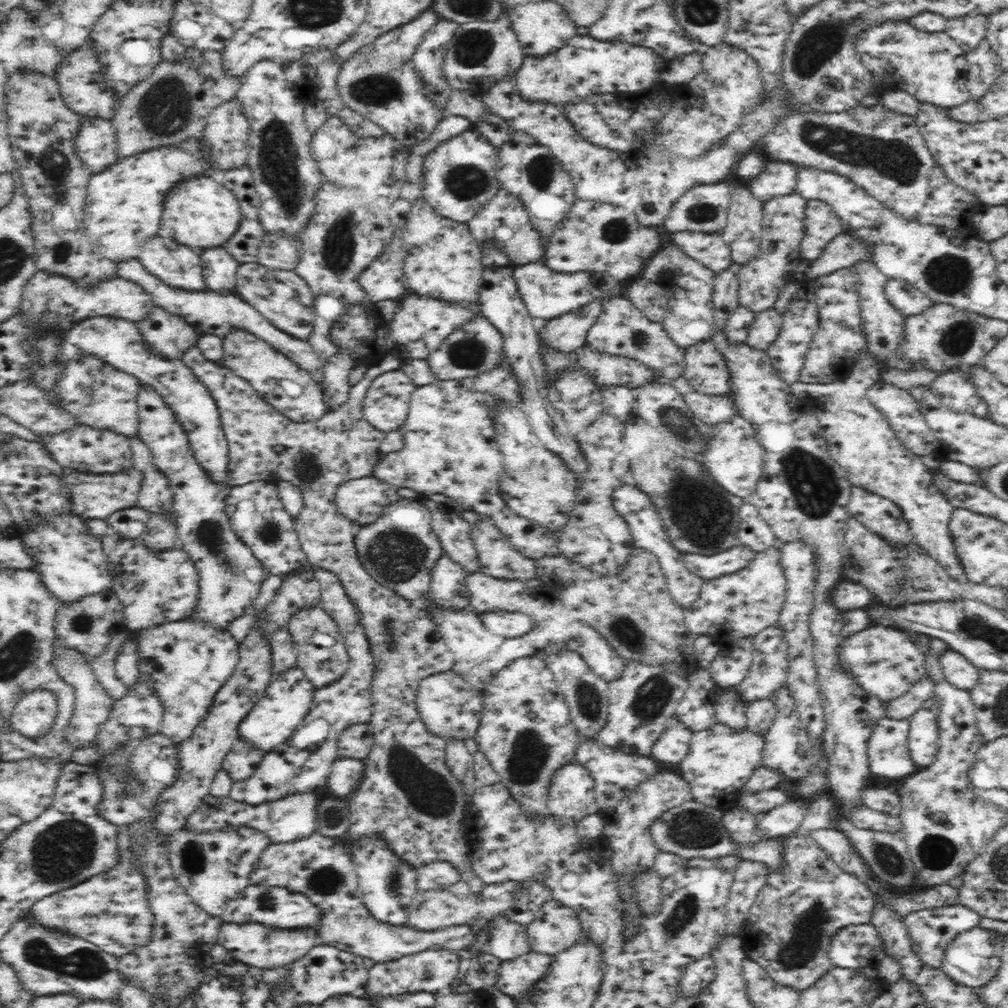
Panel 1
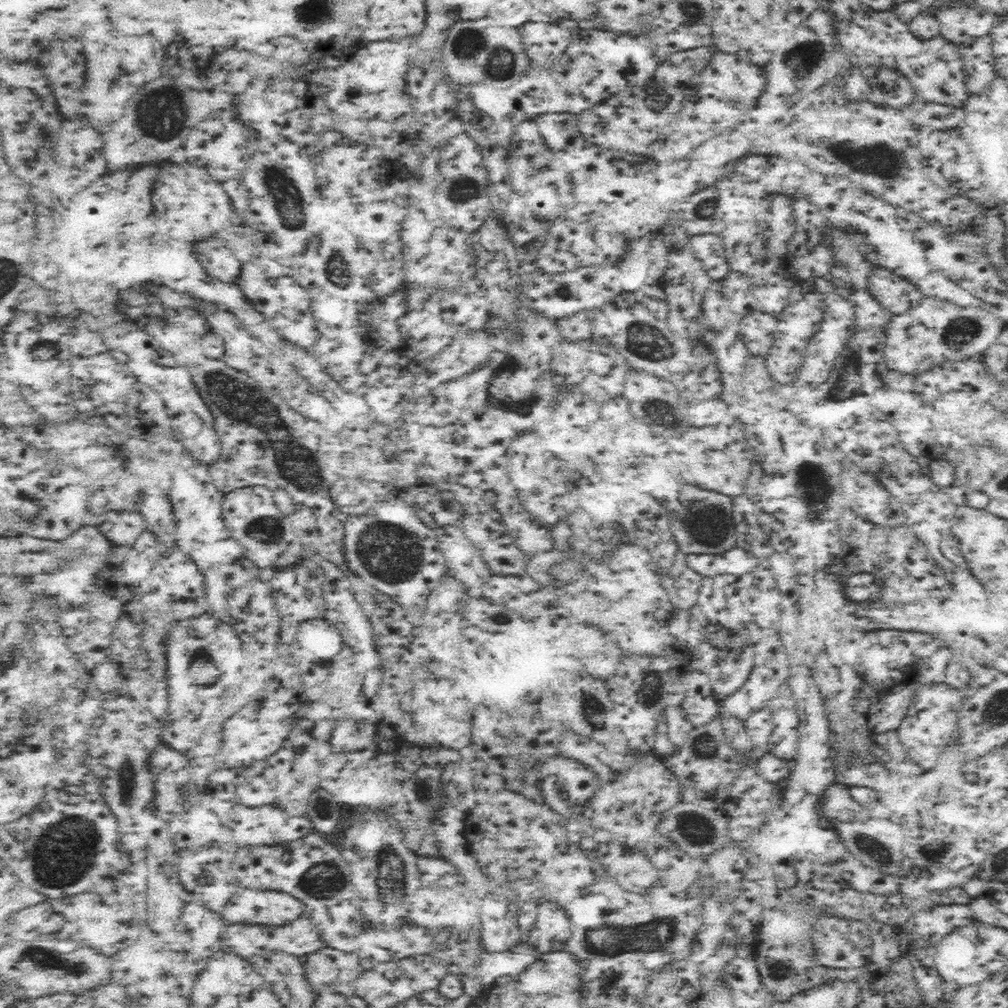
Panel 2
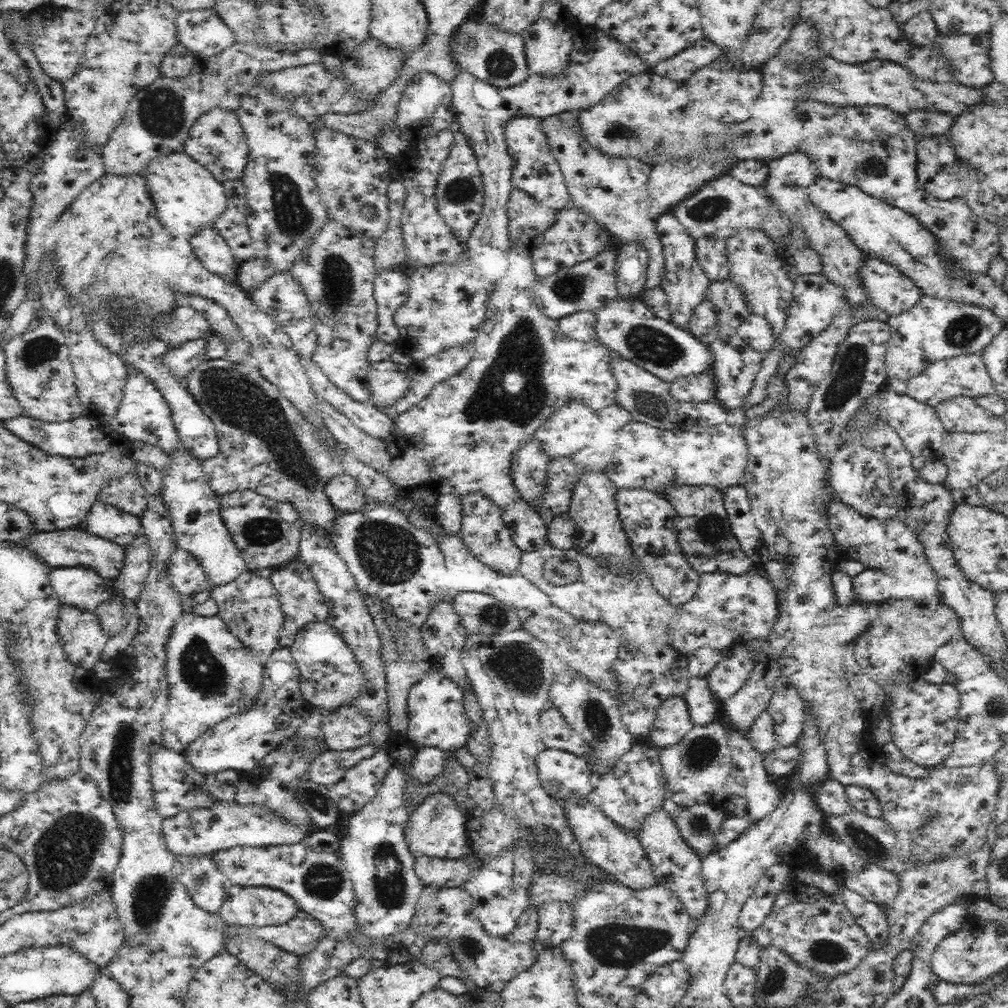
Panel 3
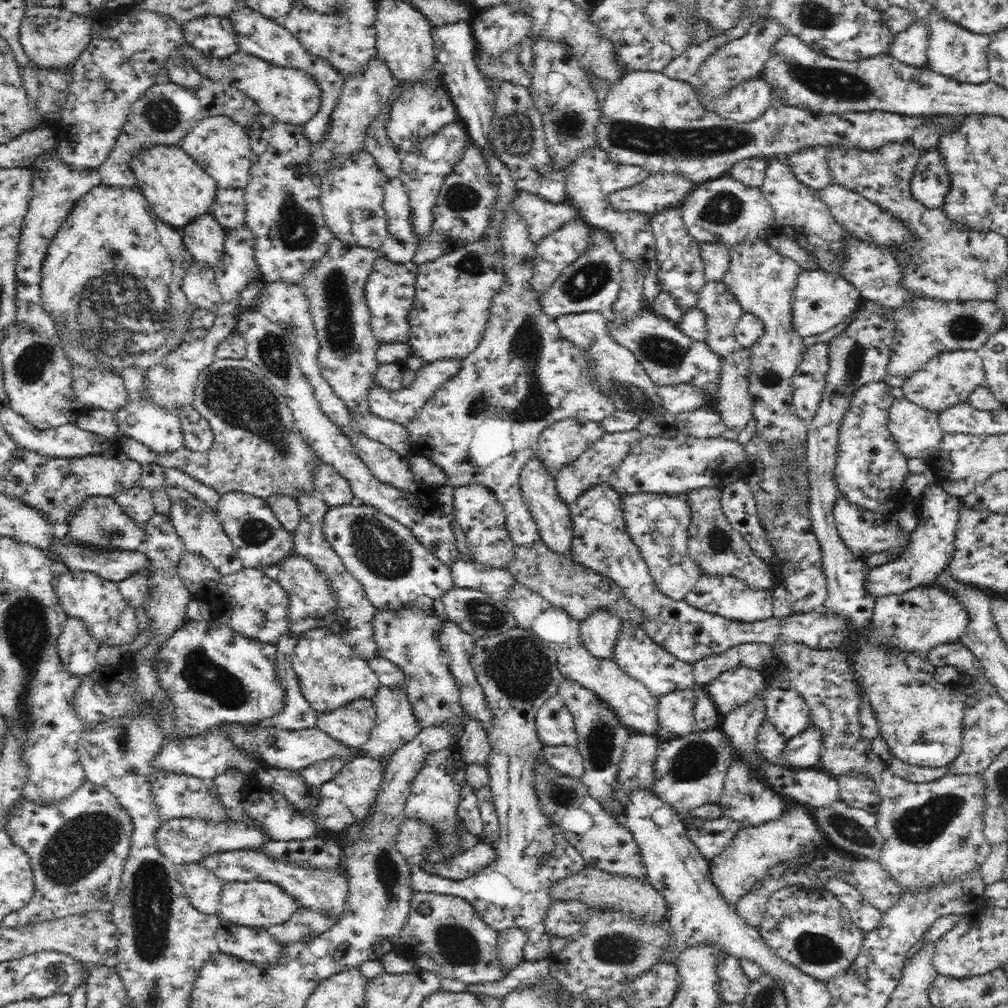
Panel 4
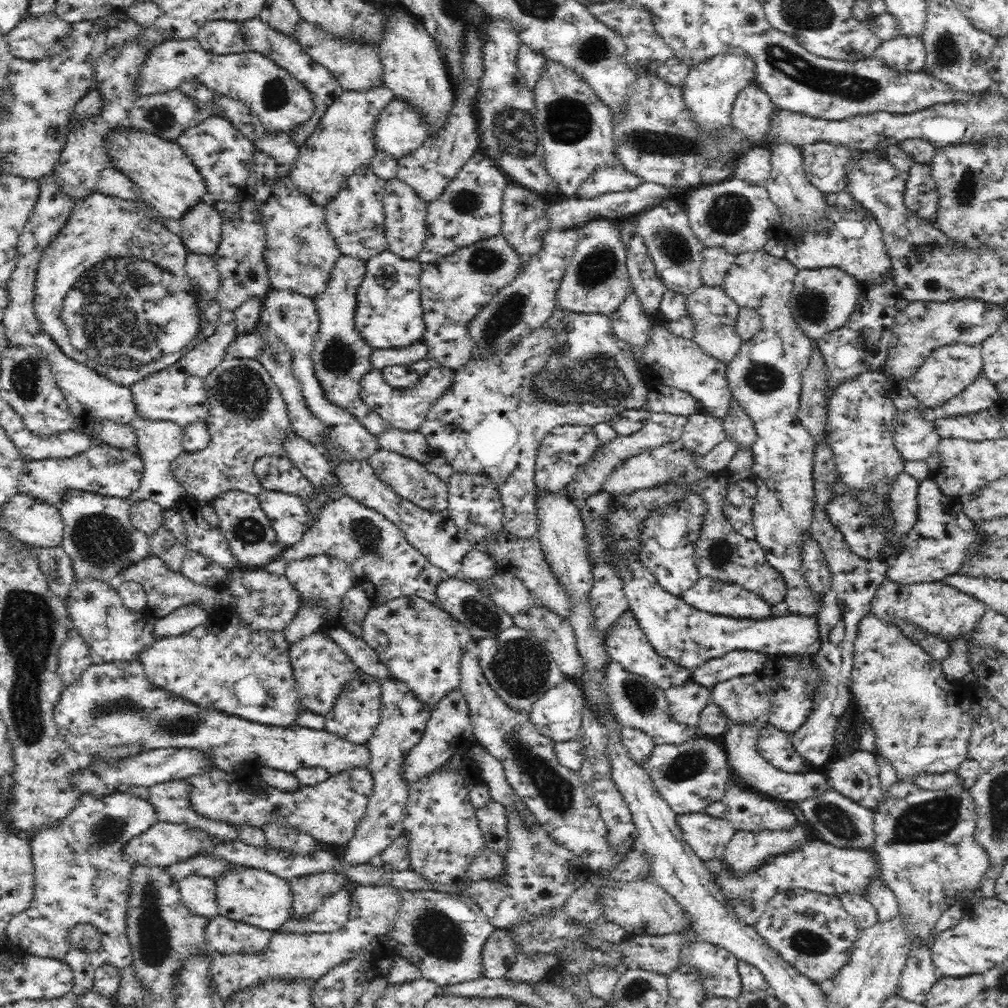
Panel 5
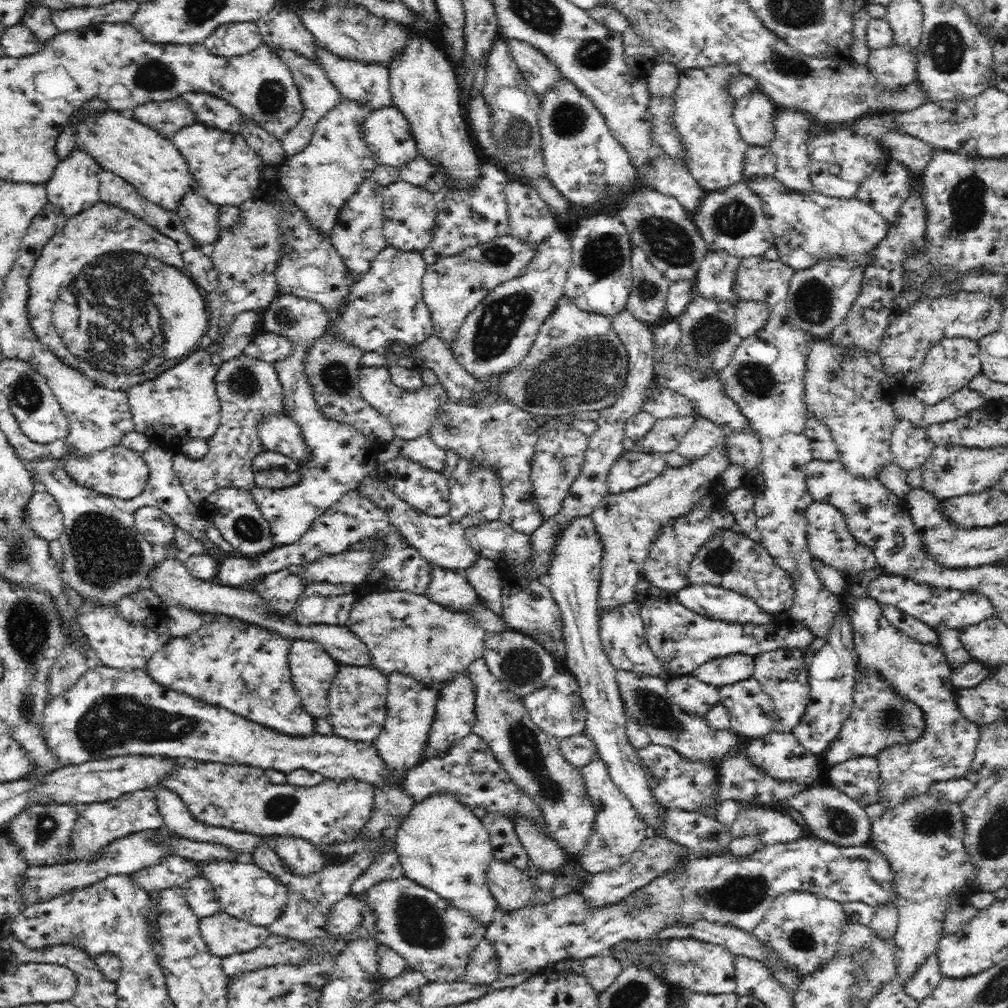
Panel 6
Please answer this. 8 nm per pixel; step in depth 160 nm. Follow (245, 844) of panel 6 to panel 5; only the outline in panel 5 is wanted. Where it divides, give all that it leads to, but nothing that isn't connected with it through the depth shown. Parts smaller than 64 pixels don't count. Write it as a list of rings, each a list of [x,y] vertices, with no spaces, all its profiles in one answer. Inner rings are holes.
[[[186,778],[153,784],[148,790],[148,802],[154,807],[157,820],[169,823],[187,822],[213,833],[214,836],[220,836],[222,840],[235,840],[236,825],[228,820],[206,816],[193,807],[192,789],[190,779]]]

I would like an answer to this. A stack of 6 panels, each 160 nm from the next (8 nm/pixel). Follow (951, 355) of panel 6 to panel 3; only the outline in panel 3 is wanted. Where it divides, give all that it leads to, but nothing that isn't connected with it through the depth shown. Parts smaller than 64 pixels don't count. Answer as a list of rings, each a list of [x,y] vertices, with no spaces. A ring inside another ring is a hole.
[[[960,355],[948,360],[938,361],[925,368],[920,374],[906,380],[907,390],[910,396],[917,398],[930,406],[938,403],[952,402],[961,397],[977,398],[989,403],[996,409],[1001,408],[1006,400],[1006,395],[996,393],[995,384],[989,375],[981,355]]]

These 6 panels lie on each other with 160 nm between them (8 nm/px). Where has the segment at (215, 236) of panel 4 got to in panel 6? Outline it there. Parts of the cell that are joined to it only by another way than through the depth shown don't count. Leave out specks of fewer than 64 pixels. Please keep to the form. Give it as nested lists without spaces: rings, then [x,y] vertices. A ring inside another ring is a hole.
[[[200,191],[190,192],[182,200],[182,206],[177,210],[177,214],[193,247],[199,250],[217,242],[221,231],[222,210],[205,199]]]

